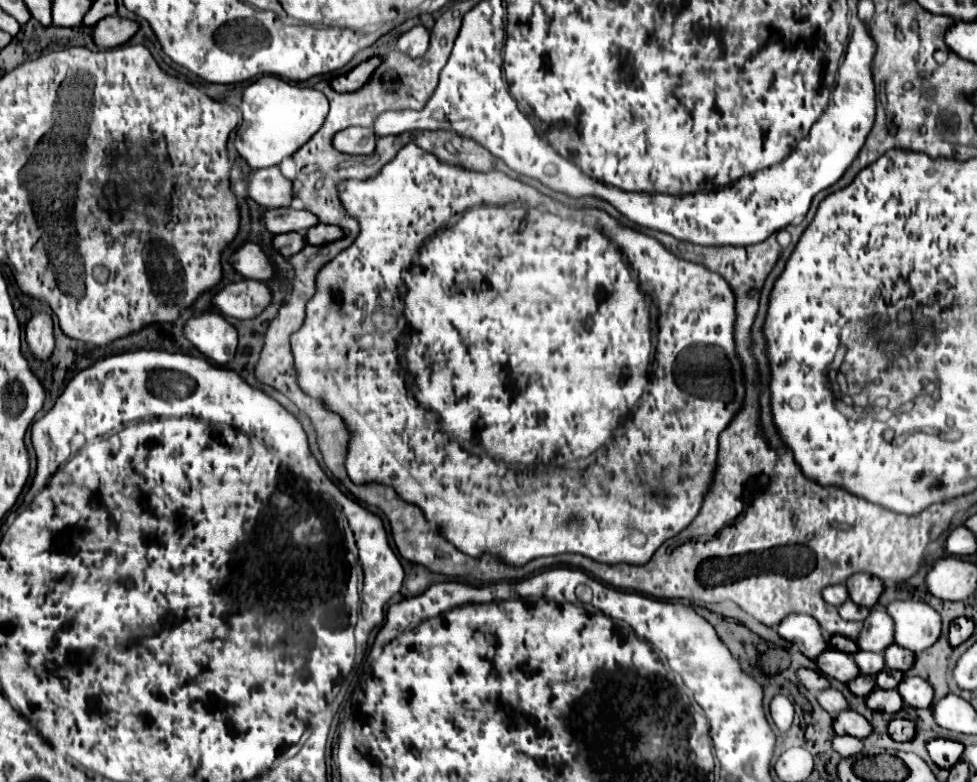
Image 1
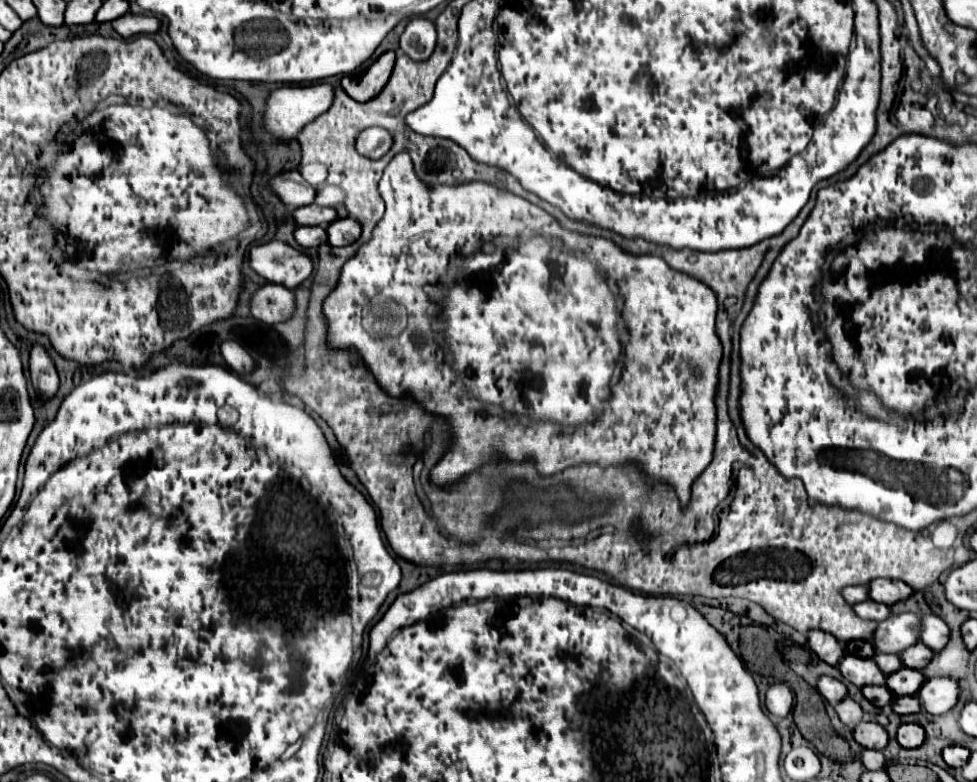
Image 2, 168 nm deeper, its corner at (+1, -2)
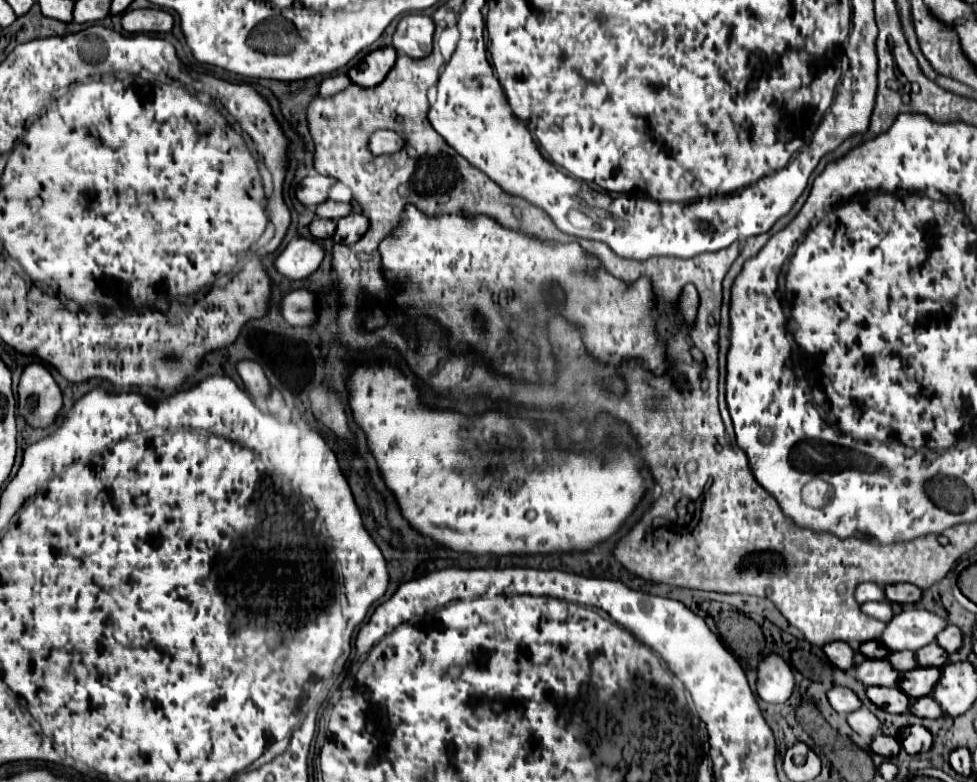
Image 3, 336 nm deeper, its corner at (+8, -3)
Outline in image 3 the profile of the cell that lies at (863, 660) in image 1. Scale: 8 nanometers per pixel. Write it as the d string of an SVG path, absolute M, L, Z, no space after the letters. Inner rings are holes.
M902 650L902 652L894 652L888 656L888 662L894 666L894 670L898 672L906 672L906 670L912 670L916 668L916 656L908 650Z

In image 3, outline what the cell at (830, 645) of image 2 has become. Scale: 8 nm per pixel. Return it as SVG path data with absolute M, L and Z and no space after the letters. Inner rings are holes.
M828 642L822 646L826 658L840 670L850 670L854 664L854 650L846 642Z

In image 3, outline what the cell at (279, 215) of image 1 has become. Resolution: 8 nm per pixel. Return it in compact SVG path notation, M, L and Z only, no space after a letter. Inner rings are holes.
M326 200L324 204L318 204L314 214L318 218L330 218L330 220L338 220L342 216L348 216L352 212L352 206L350 204L344 204L344 202L332 202L332 200Z

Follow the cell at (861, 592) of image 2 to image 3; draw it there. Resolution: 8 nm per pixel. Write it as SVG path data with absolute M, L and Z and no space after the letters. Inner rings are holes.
M866 582L866 584L858 584L854 598L856 598L858 604L864 604L864 602L870 602L870 600L884 600L884 592L878 584Z

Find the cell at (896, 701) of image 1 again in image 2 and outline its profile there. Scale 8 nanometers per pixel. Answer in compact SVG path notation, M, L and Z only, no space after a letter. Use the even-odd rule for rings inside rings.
M895 697L891 707L899 715L909 715L909 713L919 713L921 711L921 703L919 703L917 697Z

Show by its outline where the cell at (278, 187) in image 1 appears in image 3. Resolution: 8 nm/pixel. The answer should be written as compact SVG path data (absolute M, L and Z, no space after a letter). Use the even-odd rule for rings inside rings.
M306 176L298 186L296 186L296 198L304 204L304 206L314 206L314 204L322 204L328 198L328 188L334 184L336 180L328 180L326 176Z

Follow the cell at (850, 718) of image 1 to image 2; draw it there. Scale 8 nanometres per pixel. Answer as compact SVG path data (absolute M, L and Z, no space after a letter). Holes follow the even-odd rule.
M859 723L855 727L853 737L857 739L859 745L863 745L867 749L883 749L889 743L887 731L877 723Z

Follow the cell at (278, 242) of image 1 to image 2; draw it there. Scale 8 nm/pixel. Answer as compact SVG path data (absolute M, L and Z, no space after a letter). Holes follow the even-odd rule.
M313 225L313 227L299 227L297 231L295 231L295 239L297 239L297 243L301 245L301 247L319 247L319 245L323 245L325 241L327 241L327 233L325 233L325 229L323 227L319 227L319 225Z

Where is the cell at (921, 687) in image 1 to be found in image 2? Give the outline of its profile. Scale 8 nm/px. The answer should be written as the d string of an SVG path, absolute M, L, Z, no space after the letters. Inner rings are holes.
M935 677L925 681L925 685L917 693L917 699L931 715L943 715L955 707L955 703L959 701L959 693L961 687L959 683L955 683L955 679Z

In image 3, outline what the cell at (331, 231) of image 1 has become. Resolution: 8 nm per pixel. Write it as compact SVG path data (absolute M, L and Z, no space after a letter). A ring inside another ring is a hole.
M350 214L350 216L344 216L336 222L336 232L334 232L334 242L336 244L354 244L356 240L360 240L360 236L364 236L368 228L368 220L364 220L364 216L360 214Z

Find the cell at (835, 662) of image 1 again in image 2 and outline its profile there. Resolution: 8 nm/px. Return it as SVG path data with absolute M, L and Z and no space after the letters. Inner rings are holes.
M845 655L841 659L841 673L847 681L851 681L857 687L865 687L865 685L885 685L887 677L883 675L883 671L879 671L877 663L873 659L863 659L863 657L855 657L855 655Z

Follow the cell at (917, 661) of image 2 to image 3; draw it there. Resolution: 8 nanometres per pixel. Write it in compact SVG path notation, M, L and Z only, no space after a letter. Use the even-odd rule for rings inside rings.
M928 644L924 648L920 648L916 652L916 660L918 660L918 666L944 666L948 662L948 654L938 646L938 644Z

